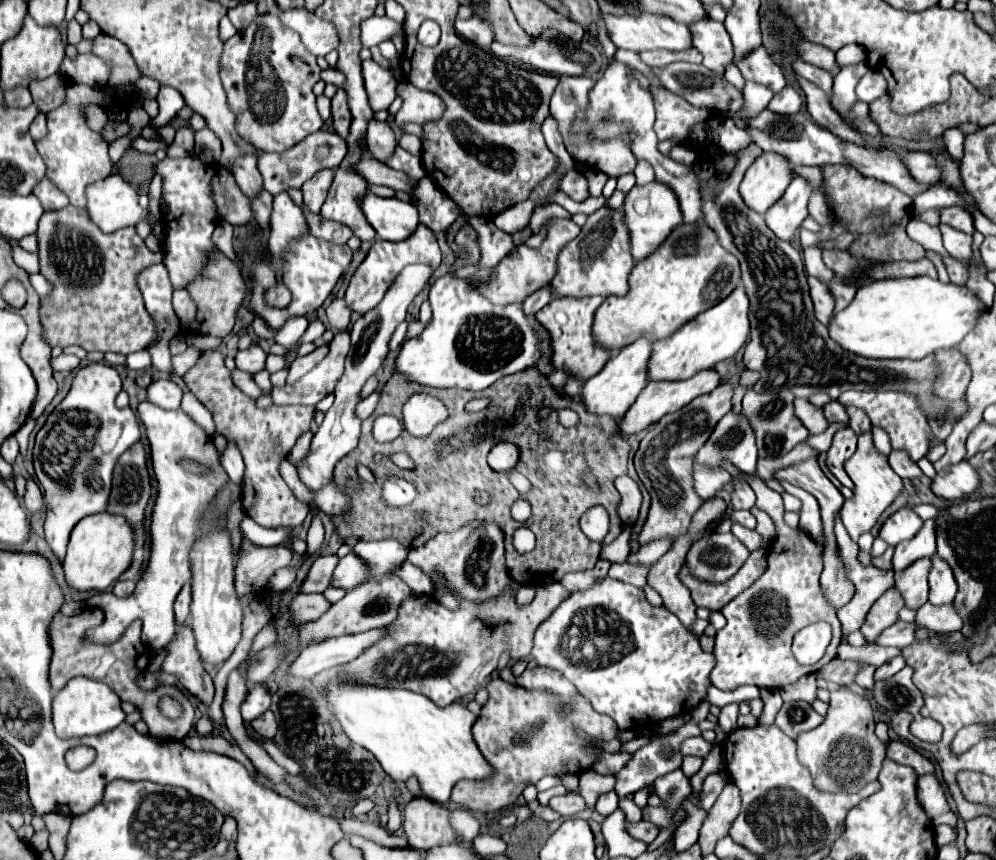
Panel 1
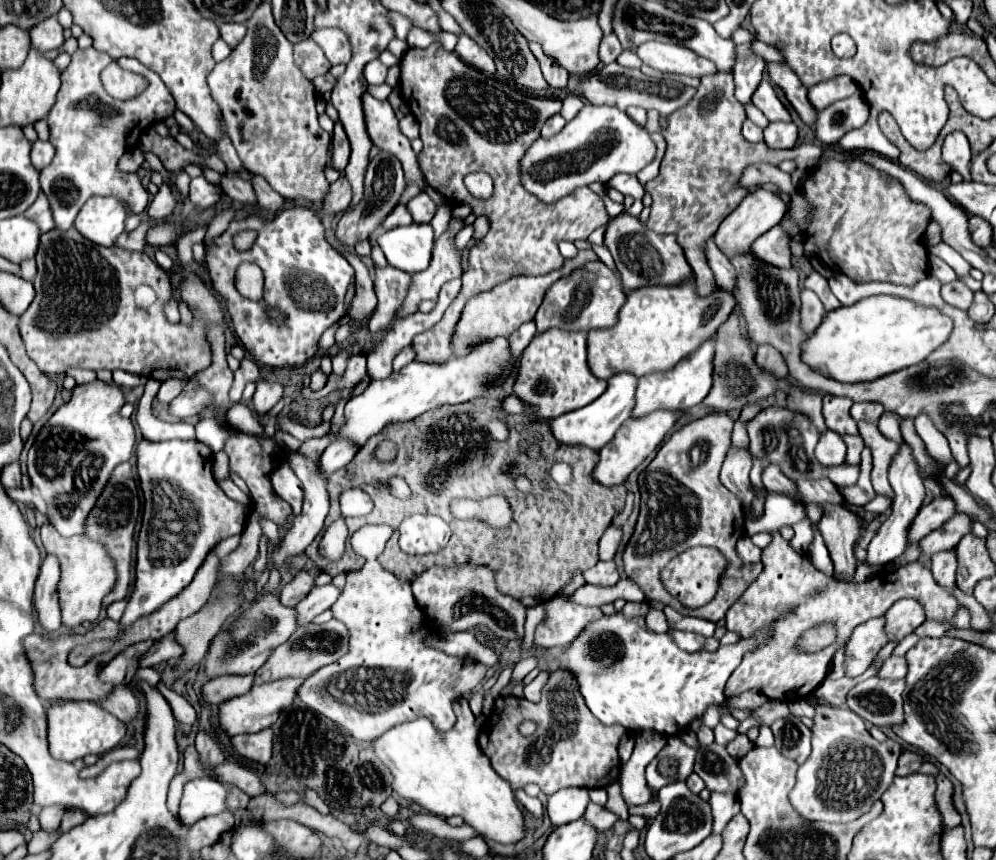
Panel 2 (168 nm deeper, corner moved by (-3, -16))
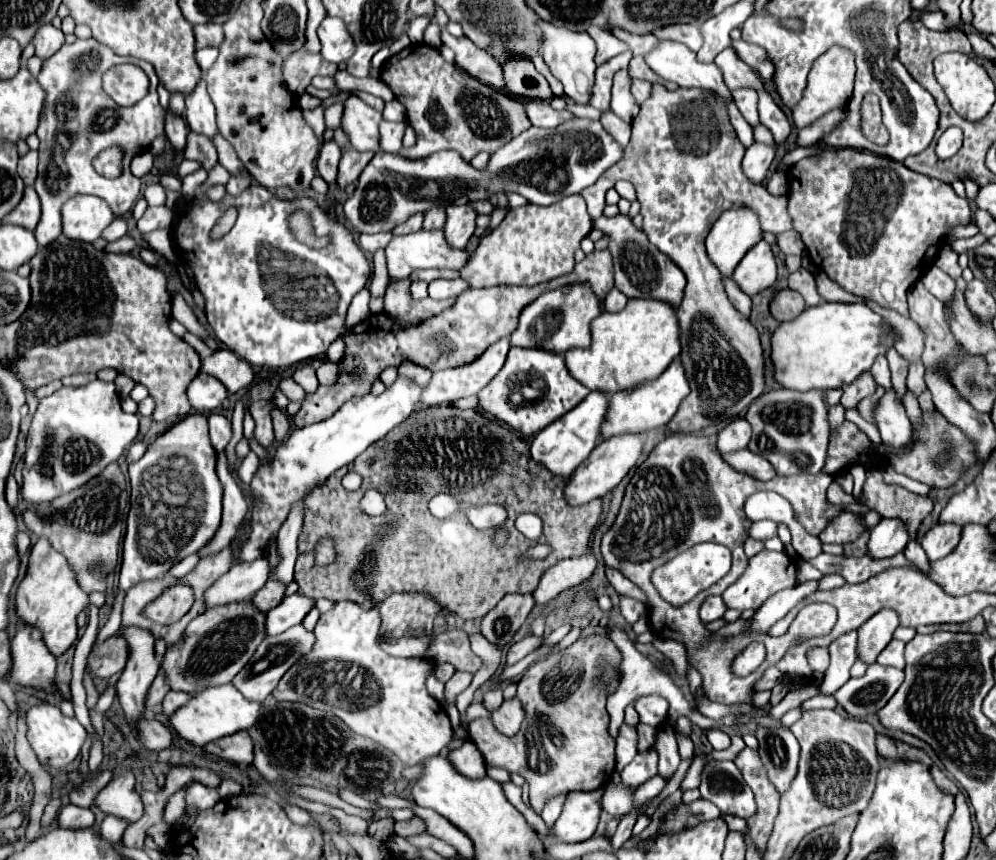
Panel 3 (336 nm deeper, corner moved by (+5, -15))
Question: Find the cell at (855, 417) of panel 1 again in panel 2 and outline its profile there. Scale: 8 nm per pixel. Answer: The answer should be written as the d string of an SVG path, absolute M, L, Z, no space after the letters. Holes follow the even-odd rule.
M856 402L852 408L850 408L850 414L856 422L860 420L878 420L884 412L884 406L878 404L878 402Z

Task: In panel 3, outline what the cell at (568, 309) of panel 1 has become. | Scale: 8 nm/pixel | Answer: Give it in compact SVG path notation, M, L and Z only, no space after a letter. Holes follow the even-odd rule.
M510 347L502 371L478 393L478 397L480 409L484 413L490 413L492 417L508 423L524 435L534 435L548 423L568 413L588 393L590 389L570 375L566 361L560 353L550 353L544 349Z

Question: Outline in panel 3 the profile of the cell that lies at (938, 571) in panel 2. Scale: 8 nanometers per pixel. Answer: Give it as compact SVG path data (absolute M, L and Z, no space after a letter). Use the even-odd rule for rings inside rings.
M940 523L932 525L920 541L928 559L938 561L938 559L944 559L946 555L950 555L950 551L954 551L954 547L960 541L960 531L962 531L962 527L958 527L958 525L940 525Z

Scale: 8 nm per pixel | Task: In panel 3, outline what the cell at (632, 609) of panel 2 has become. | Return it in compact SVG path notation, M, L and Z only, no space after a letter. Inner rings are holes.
M612 625L610 631L608 631L608 637L610 637L610 639L614 641L614 645L622 651L622 677L620 677L620 685L618 685L616 693L608 697L610 735L612 735L612 739L618 737L618 731L620 731L620 726L624 722L626 705L630 705L636 697L648 695L648 693L658 693L658 695L662 695L664 699L668 699L668 703L670 703L670 721L672 721L674 725L676 725L676 721L678 721L680 715L686 715L686 717L688 717L694 725L698 725L700 729L714 729L714 727L720 727L720 725L726 725L726 727L734 727L734 725L736 725L736 723L734 723L736 715L728 715L728 717L724 717L724 719L720 719L720 721L712 721L712 719L704 717L700 711L696 711L696 709L686 701L686 697L684 697L682 691L676 687L676 683L674 683L664 671L660 671L658 663L654 663L652 659L648 659L646 655L642 655L642 653L634 647L634 643L628 639L626 631L624 631L620 625Z

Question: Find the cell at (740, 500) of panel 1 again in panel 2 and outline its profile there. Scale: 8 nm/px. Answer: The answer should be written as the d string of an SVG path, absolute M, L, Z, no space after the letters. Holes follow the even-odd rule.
M730 448L724 460L720 480L740 498L742 506L748 508L754 500L750 492L750 470L752 470L752 454L748 448Z

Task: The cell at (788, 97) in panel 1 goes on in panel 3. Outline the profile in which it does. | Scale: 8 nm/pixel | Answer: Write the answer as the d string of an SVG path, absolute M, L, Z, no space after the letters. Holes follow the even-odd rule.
M754 143L752 147L746 149L746 155L744 155L744 161L742 161L742 169L746 173L746 177L754 183L762 183L768 175L768 169L772 165L772 159L778 151L778 145L770 145L766 147L766 143Z

